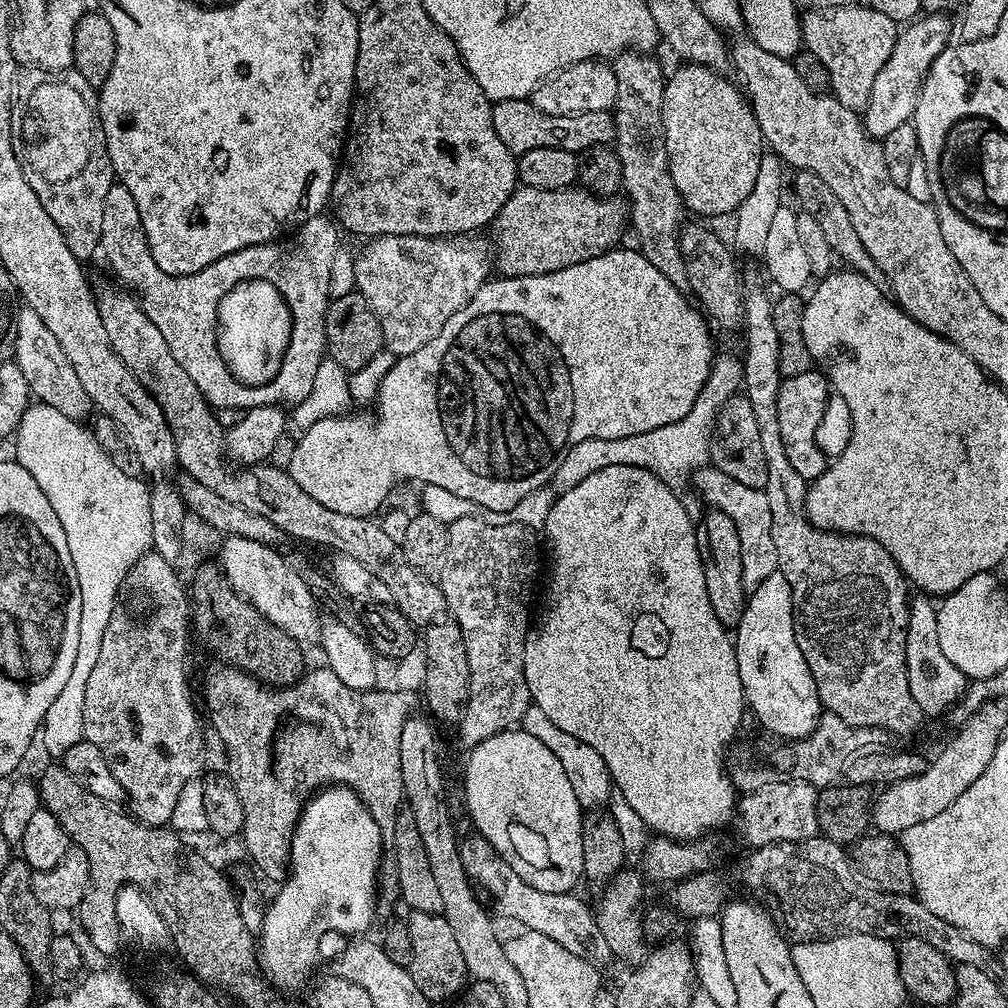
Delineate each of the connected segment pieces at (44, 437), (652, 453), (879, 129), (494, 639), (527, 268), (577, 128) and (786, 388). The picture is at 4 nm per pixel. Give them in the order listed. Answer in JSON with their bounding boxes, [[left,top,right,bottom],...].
[[14,402,152,758],[551,355,742,494],[862,14,954,138],[438,515,540,750],[494,186,630,277],[492,99,616,158],[778,370,830,482]]

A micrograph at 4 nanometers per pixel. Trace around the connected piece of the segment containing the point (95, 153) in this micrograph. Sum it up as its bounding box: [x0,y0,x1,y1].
[12,67,114,262]

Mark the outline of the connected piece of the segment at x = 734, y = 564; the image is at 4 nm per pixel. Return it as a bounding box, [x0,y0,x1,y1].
[695,510,746,630]

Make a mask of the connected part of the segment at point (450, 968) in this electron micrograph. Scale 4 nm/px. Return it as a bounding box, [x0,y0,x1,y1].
[406,912,469,1002]

